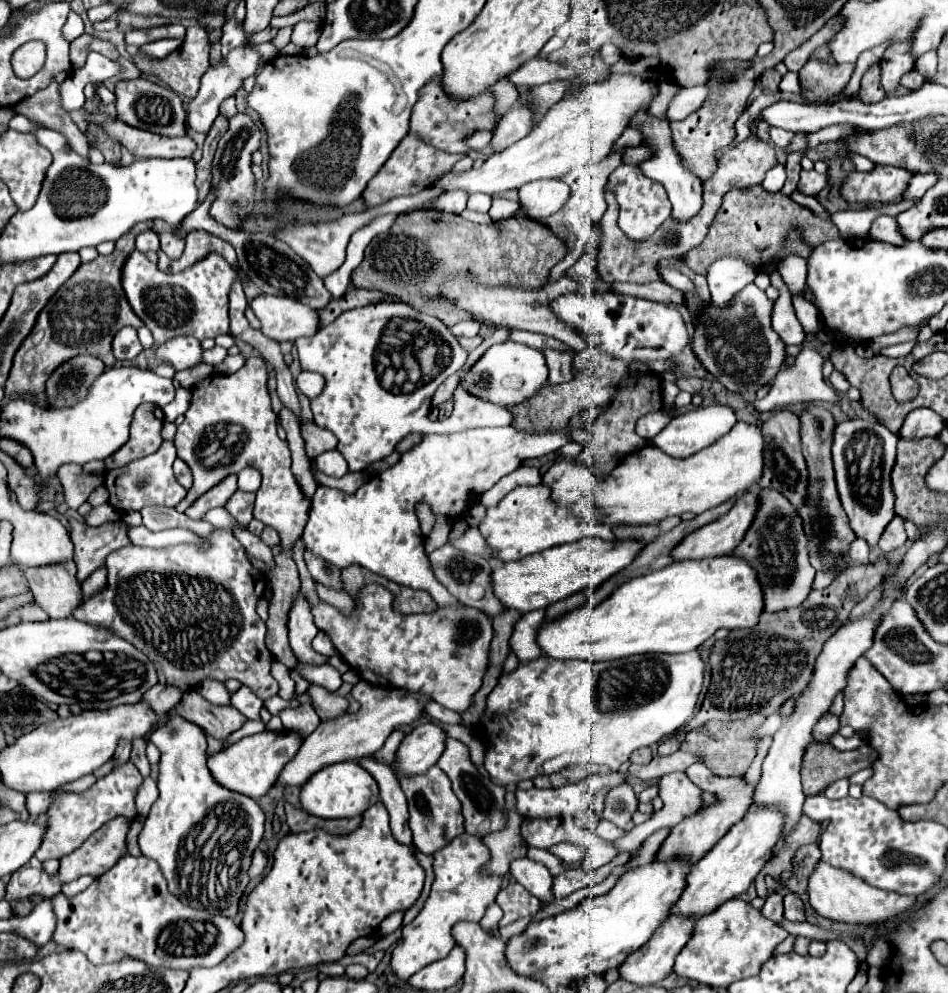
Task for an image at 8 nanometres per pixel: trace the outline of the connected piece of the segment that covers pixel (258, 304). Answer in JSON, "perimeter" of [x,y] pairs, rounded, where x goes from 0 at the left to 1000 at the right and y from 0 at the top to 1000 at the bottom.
{"perimeter":[[[277,297],[267,301],[265,311],[275,325],[275,334],[290,343],[330,339],[336,333],[334,313],[318,307],[315,303]]]}

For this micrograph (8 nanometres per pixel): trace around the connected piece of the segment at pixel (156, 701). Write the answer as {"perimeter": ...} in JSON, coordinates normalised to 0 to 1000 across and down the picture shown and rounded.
{"perimeter":[[[164,690],[161,694],[157,694],[157,698],[153,698],[153,706],[157,706],[159,710],[161,710],[161,714],[164,716],[168,716],[168,718],[174,718],[174,716],[178,716],[182,710],[187,710],[189,706],[191,706],[191,702],[193,702],[193,694],[189,694],[189,692],[185,692],[185,690]]]}

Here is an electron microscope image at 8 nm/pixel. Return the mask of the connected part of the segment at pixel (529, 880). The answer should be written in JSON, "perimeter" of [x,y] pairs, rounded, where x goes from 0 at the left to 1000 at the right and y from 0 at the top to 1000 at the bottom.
{"perimeter":[[[556,863],[539,867],[539,881],[550,889],[560,901],[564,901],[573,911],[583,909],[585,901],[581,897],[583,883],[571,869],[564,869]]]}

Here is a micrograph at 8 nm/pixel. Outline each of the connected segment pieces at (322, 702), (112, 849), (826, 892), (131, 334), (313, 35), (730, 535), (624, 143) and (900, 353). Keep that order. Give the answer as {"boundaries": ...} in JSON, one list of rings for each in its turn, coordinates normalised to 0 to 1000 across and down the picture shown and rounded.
{"boundaries":[[[[326,690],[324,700],[328,702],[328,708],[334,716],[334,720],[339,722],[339,726],[349,726],[355,722],[362,722],[368,716],[368,706],[360,700],[351,700],[349,696],[345,696],[339,690]]],[[[121,823],[102,835],[83,855],[64,865],[64,889],[73,889],[85,881],[104,883],[134,861],[134,837],[140,825]]],[[[864,867],[860,871],[851,889],[851,901],[853,901],[855,913],[864,921],[872,925],[889,927],[889,930],[900,930],[900,932],[925,932],[927,927],[929,930],[938,927],[940,923],[944,923],[946,919],[953,919],[965,909],[963,901],[948,901],[942,897],[919,893],[906,883],[902,883],[900,879],[893,879],[891,875],[881,875],[870,867]]],[[[130,329],[121,341],[119,341],[119,355],[126,364],[132,362],[142,362],[151,353],[147,341],[145,341],[145,331],[142,329]]],[[[318,21],[309,27],[309,35],[307,35],[307,43],[326,49],[334,45],[334,39],[339,35],[339,27],[336,23],[328,23],[328,21]]],[[[788,494],[784,498],[777,501],[775,509],[765,517],[761,519],[756,525],[731,535],[729,539],[725,539],[710,555],[708,555],[708,561],[712,565],[723,565],[723,563],[744,563],[744,561],[758,561],[758,559],[769,559],[773,557],[773,553],[782,547],[782,543],[786,541],[786,535],[792,531],[794,523],[796,523],[796,517],[801,513],[801,501],[796,494]]],[[[664,128],[664,130],[659,130],[659,134],[657,134],[657,138],[653,138],[653,142],[649,144],[649,150],[653,150],[653,148],[670,148],[670,146],[674,146],[674,142],[676,142],[676,132],[674,130],[670,130],[670,128]]],[[[957,343],[957,345],[948,345],[948,347],[942,347],[942,349],[934,349],[929,353],[929,358],[934,360],[955,360],[961,355],[961,351],[965,349],[965,343]]]]}

